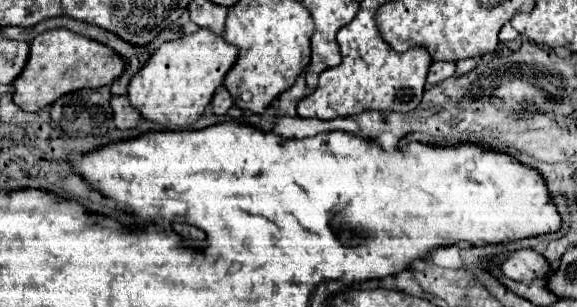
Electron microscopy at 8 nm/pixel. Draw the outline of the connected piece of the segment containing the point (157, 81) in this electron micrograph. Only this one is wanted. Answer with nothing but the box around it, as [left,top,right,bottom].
[129,28,237,128]

